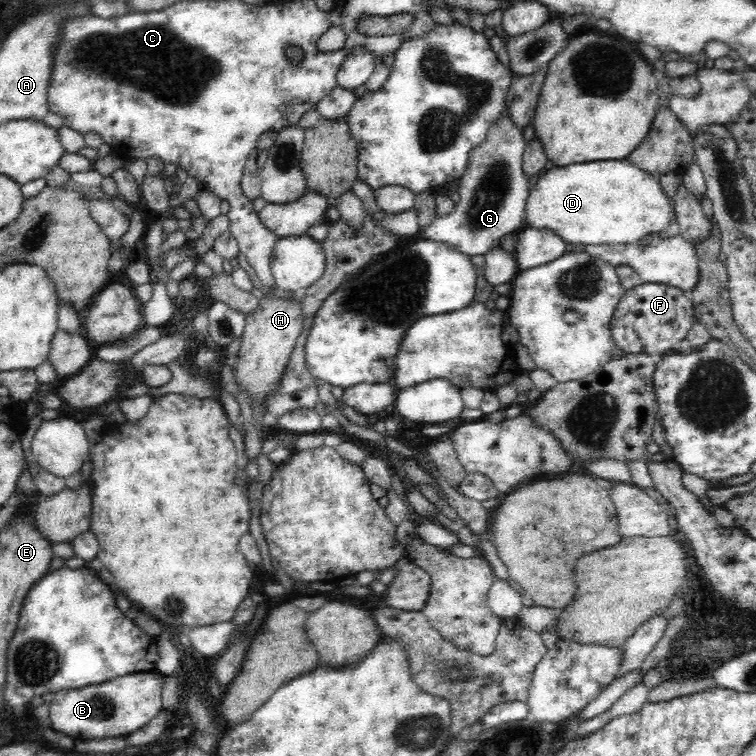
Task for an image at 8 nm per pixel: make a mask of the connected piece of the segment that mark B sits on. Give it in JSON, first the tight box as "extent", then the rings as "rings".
{"extent":[50,671,164,740],"rings":[[[144,671],[72,690],[58,690],[50,702],[50,728],[78,740],[128,736],[146,726],[163,710],[160,692],[164,678],[161,673]]]}

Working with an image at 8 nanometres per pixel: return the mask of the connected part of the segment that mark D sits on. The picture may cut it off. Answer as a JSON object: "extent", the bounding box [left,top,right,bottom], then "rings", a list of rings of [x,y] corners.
{"extent":[525,160,675,244],"rings":[[[623,160],[571,163],[547,171],[530,190],[525,210],[525,225],[530,228],[548,228],[558,234],[566,244],[614,244],[636,242],[648,235],[658,236],[673,222],[675,205],[656,176],[646,173]]]}

